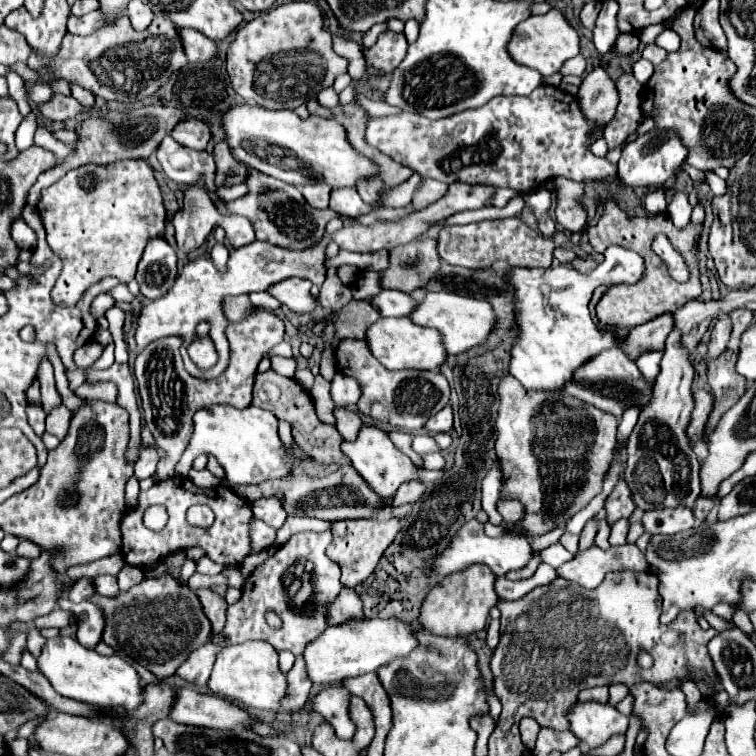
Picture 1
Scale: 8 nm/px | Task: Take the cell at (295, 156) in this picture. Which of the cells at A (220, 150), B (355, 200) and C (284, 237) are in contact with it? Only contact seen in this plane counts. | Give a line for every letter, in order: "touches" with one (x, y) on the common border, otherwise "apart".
A: touches (234, 156)
B: touches (343, 187)
C: touches (273, 177)

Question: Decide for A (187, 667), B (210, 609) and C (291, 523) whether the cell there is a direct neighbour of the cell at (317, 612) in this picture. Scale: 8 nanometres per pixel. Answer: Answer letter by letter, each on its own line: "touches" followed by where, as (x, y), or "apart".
A: touches (217, 642)
B: touches (224, 624)
C: touches (302, 530)

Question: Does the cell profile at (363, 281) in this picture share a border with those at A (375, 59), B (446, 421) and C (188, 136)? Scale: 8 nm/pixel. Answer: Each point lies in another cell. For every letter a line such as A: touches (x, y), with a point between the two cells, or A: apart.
A: apart
B: apart
C: apart

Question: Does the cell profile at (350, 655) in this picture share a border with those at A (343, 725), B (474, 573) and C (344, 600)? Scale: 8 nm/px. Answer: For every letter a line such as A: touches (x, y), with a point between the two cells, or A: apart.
A: touches (333, 683)
B: touches (422, 625)
C: touches (347, 620)

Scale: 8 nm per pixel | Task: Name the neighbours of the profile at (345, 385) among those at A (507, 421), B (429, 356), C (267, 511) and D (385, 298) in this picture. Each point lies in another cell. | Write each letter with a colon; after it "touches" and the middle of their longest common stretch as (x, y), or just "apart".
A: apart
B: apart
C: apart
D: apart

